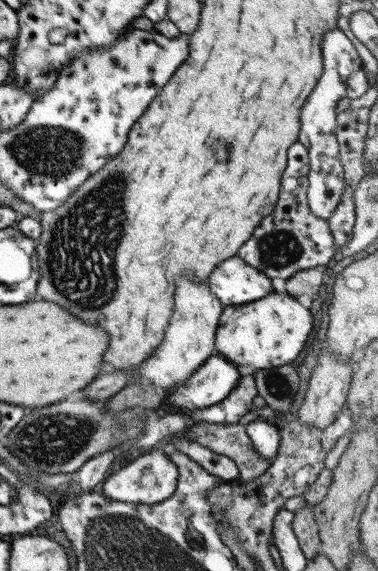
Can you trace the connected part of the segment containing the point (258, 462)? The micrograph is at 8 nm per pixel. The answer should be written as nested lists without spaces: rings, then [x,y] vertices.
[[[196,422],[173,436],[197,441],[202,447],[226,456],[237,467],[238,477],[236,480],[240,483],[250,483],[252,479],[265,473],[269,461],[258,456],[244,430],[245,426],[238,423]]]

